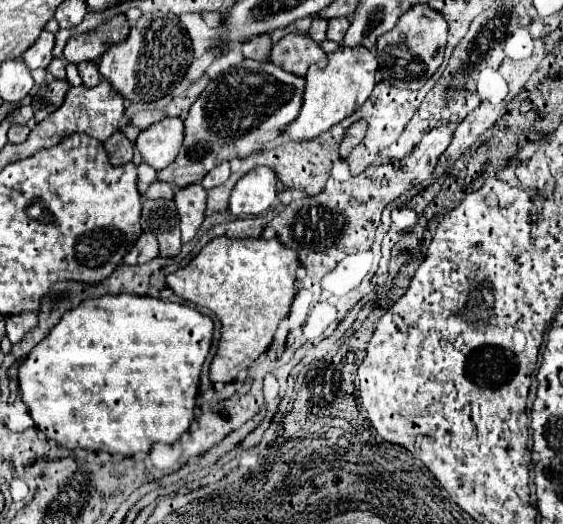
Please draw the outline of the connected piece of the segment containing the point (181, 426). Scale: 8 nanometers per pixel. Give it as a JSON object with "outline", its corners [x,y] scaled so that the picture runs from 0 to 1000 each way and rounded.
{"outline":[[[183,563],[169,571],[144,574],[133,590],[123,590],[108,613],[83,635],[83,643],[66,655],[48,685],[34,700],[34,750],[41,769],[52,781],[55,800],[62,803],[66,819],[73,819],[83,838],[94,838],[98,845],[119,853],[119,857],[155,857],[155,861],[194,861],[194,865],[215,865],[215,868],[240,868],[240,865],[265,865],[268,845],[286,842],[307,849],[314,838],[321,838],[325,826],[336,823],[339,803],[346,796],[346,758],[353,742],[353,712],[357,697],[375,666],[378,647],[378,613],[353,597],[350,590],[339,590],[325,578],[300,578],[286,574],[265,563]]]}

